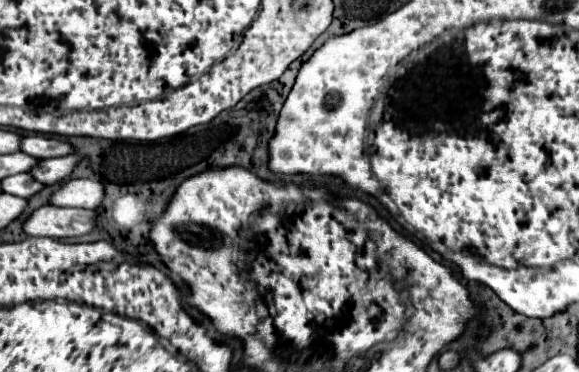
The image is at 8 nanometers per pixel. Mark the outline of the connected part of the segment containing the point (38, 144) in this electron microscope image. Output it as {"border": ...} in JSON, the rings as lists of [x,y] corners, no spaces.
{"border":[[[26,135],[20,143],[20,151],[36,159],[46,159],[46,157],[70,155],[74,149],[68,143],[58,141],[58,139],[50,139],[44,135]]]}

